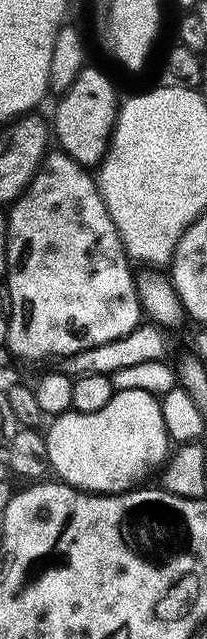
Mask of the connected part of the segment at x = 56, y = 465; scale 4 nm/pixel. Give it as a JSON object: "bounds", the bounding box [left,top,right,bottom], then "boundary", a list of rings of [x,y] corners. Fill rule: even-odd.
{"bounds":[44,389,171,495],"boundary":[[[116,389],[113,398],[101,410],[63,412],[48,423],[44,439],[50,469],[56,472],[56,477],[79,491],[100,495],[130,491],[144,481],[142,479],[150,468],[160,469],[171,452],[171,439],[163,420],[161,401],[156,395],[141,389]]]}

